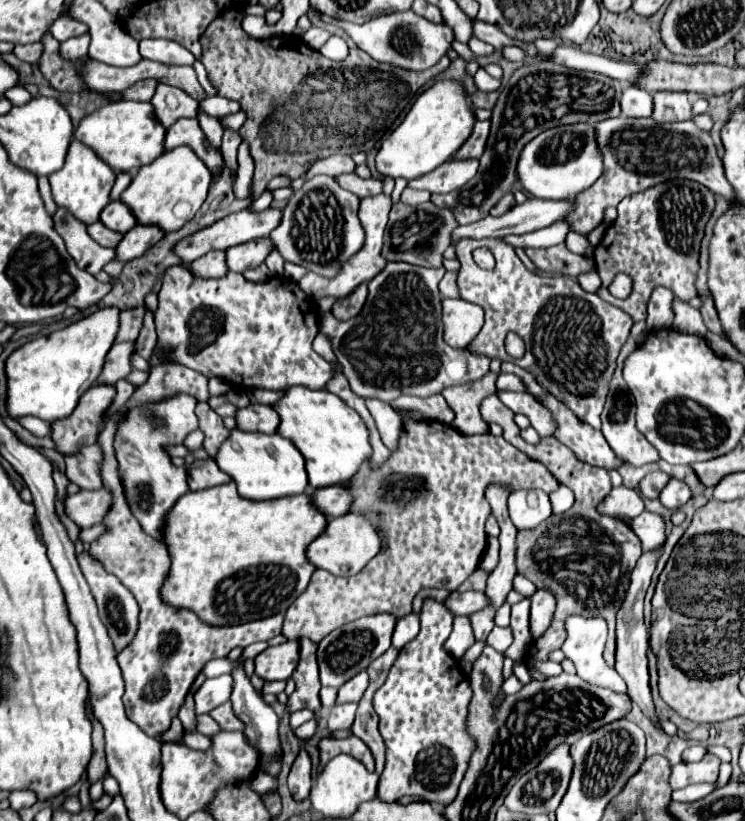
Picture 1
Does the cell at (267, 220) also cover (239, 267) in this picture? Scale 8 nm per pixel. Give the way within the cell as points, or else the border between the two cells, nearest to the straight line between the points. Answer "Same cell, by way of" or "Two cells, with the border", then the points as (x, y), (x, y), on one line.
Two cells, with the border (226, 252), (230, 247), (234, 247), (234, 245), (240, 245), (240, 243), (246, 243), (246, 241), (251, 241), (254, 239), (270, 236)

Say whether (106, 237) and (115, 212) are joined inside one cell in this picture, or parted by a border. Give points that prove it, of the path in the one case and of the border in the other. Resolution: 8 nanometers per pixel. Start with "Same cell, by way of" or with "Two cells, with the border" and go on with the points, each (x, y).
Two cells, with the border (100, 220), (102, 223), (104, 223), (106, 227), (109, 227), (114, 231), (122, 232), (123, 234)

